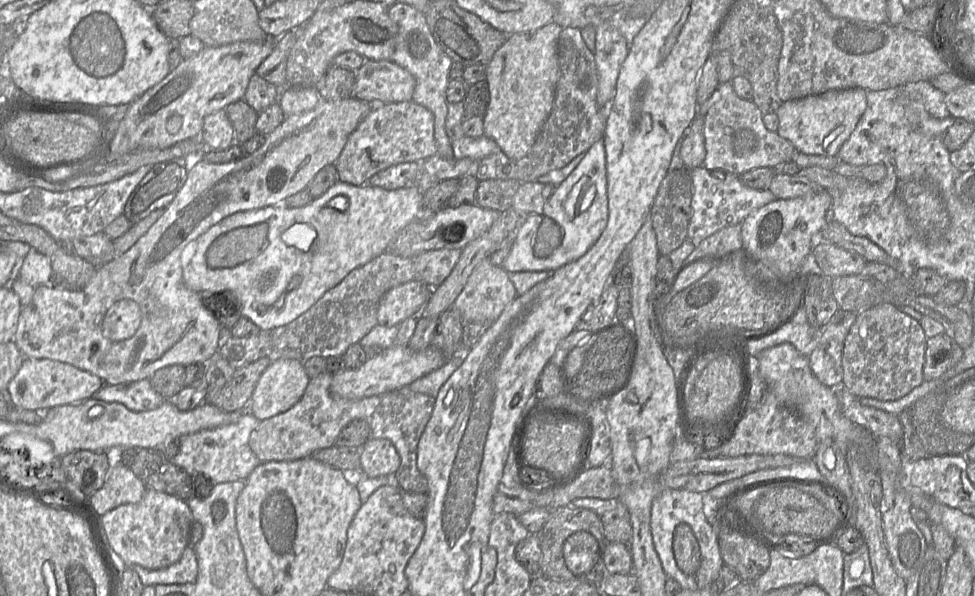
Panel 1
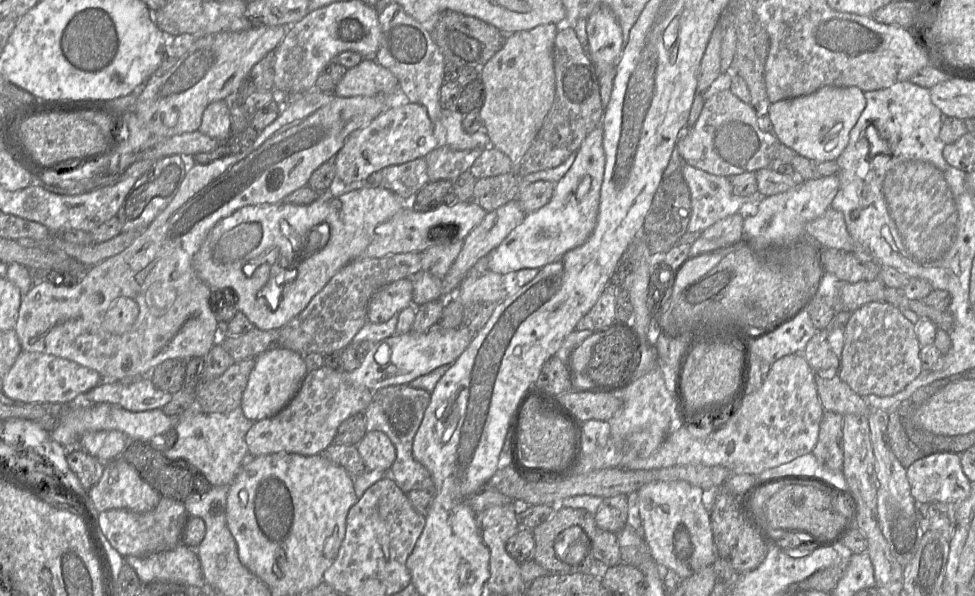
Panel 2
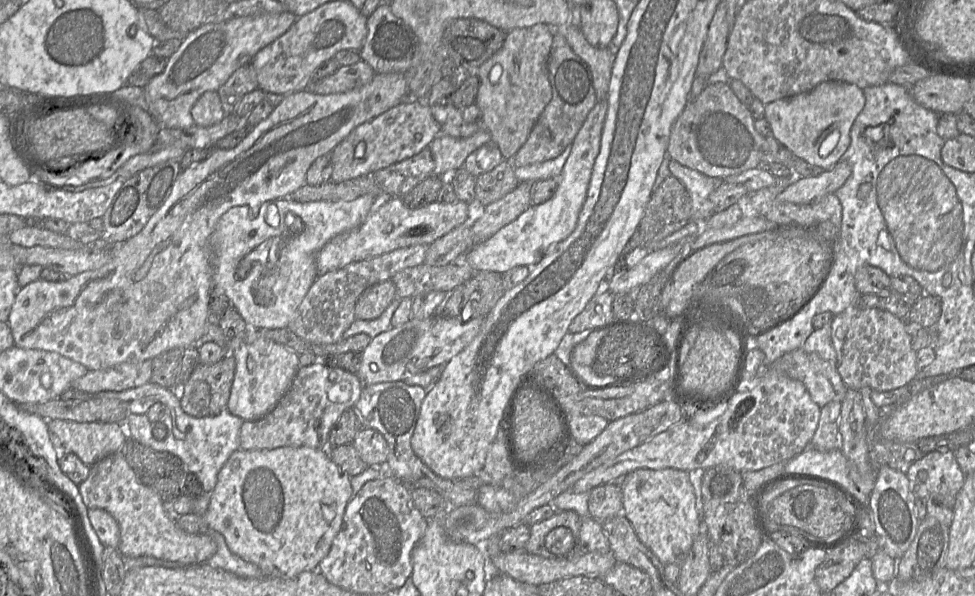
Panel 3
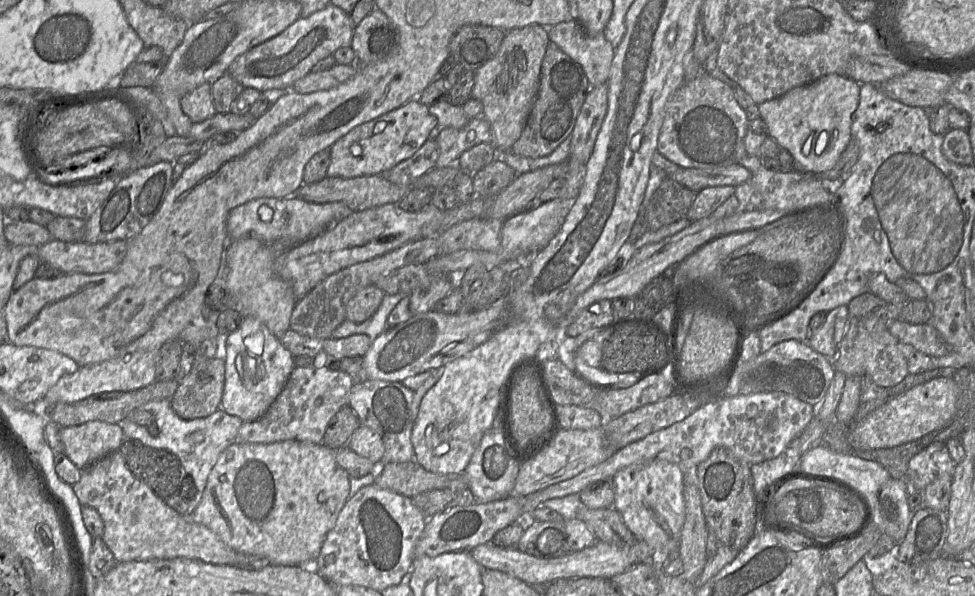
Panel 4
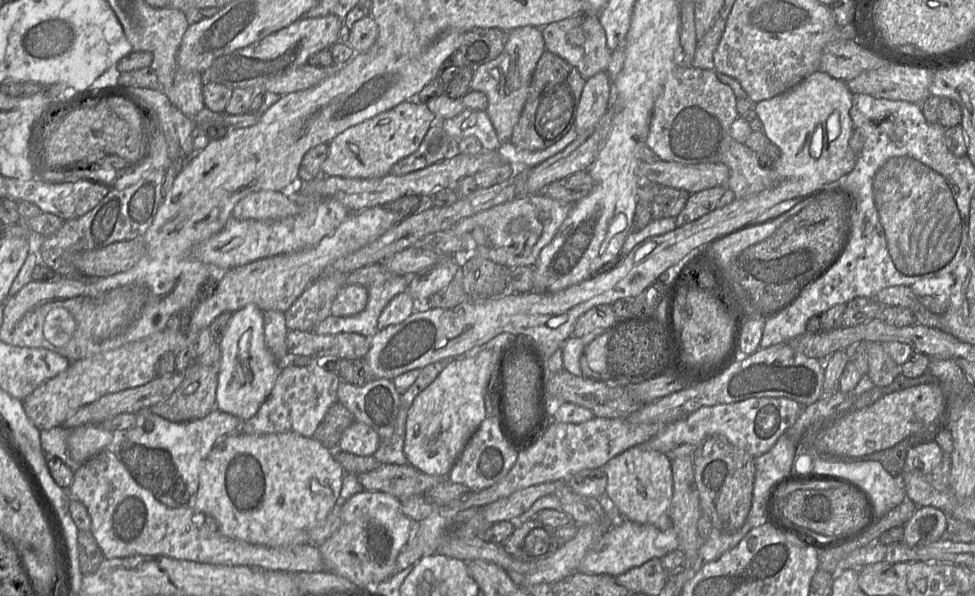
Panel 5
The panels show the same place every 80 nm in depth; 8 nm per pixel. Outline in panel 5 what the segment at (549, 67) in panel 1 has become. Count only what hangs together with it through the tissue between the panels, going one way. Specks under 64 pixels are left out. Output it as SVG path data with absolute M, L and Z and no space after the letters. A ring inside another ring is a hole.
M524 26L509 32L502 53L494 60L482 64L474 71L471 90L483 92L488 98L486 112L501 143L510 141L529 94L533 72L545 51L541 28Z

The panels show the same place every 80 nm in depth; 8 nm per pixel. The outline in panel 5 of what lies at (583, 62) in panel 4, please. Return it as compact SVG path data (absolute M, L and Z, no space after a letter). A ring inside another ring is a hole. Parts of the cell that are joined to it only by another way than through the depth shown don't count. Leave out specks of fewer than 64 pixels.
M581 13L539 28L541 28L545 49L574 66L585 80L601 71L606 72L611 51L607 47L605 32L597 15Z

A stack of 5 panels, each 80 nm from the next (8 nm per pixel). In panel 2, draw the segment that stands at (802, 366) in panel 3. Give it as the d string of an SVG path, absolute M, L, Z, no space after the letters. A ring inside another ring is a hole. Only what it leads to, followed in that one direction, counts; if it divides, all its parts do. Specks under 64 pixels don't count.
M815 374L815 381L824 412L832 411L841 415L857 414L868 418L870 407L864 398L842 381L839 375L823 378Z

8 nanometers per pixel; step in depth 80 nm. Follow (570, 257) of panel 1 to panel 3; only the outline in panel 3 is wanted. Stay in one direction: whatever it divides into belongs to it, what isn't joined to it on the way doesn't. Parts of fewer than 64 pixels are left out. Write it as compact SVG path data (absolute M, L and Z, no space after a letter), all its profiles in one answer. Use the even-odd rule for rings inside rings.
M607 99L598 100L589 112L571 145L570 155L558 178L555 195L544 203L530 205L517 219L501 228L490 239L474 245L465 253L467 262L475 271L494 271L504 275L518 266L534 266L552 245L564 240L574 231L600 150L607 106Z

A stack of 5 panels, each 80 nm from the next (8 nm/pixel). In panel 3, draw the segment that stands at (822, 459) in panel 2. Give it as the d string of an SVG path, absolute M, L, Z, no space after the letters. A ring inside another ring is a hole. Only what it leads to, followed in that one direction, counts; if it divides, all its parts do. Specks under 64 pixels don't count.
M830 401L821 407L817 430L810 446L819 451L842 450L842 439L839 432L842 401Z

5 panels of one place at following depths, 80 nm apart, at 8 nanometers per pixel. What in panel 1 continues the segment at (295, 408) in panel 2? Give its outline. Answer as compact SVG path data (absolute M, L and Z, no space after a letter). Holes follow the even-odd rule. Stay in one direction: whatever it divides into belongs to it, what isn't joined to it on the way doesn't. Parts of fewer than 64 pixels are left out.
M327 371L310 378L301 399L287 411L262 420L249 436L249 446L261 461L291 461L335 445L341 430L355 419L370 419L381 396L351 400L334 395L330 390L332 375Z

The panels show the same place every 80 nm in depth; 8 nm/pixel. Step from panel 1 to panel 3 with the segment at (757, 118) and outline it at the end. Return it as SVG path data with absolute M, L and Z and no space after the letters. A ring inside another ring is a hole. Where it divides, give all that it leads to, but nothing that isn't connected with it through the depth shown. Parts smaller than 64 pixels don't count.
M708 83L697 97L689 100L675 120L669 136L667 155L670 159L707 176L725 179L728 176L762 166L761 153L765 137L756 131L754 118L748 107L738 100L728 83Z

